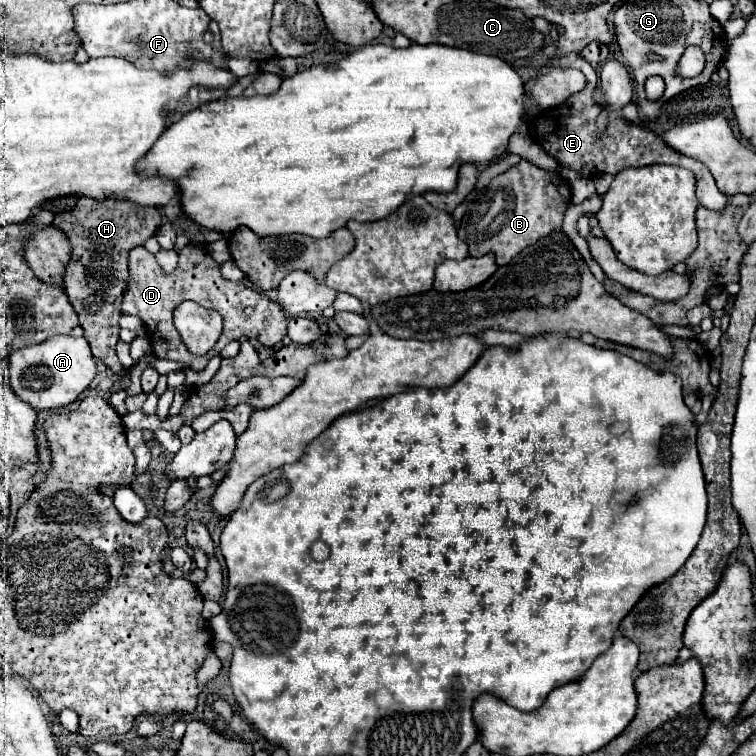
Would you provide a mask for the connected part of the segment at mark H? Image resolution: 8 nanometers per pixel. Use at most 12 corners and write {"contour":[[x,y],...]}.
{"contour":[[80,197],[54,227],[72,243],[66,295],[116,375],[128,253],[156,207]]}

